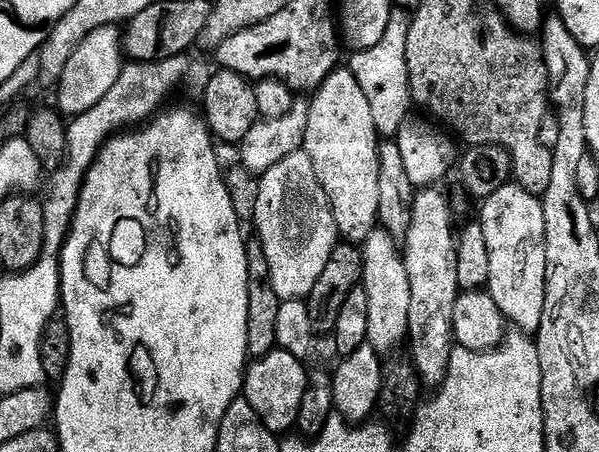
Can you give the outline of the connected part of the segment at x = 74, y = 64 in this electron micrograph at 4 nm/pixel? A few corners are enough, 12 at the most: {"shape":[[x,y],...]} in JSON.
{"shape":[[123,32],[87,34],[55,85],[56,107],[82,116],[115,86]]}

